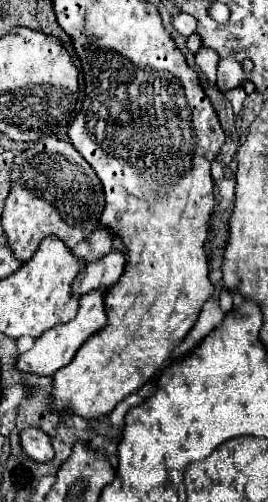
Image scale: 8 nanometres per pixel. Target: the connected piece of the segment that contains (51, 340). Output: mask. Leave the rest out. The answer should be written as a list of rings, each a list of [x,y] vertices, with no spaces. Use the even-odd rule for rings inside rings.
[[[91,291],[89,295],[83,295],[79,299],[79,311],[75,315],[73,321],[61,323],[49,331],[45,331],[37,341],[35,347],[29,349],[27,353],[19,355],[17,359],[17,369],[19,371],[27,371],[27,373],[37,373],[37,375],[53,375],[55,371],[59,371],[61,367],[65,367],[67,363],[71,363],[71,359],[75,357],[77,349],[95,333],[99,333],[105,325],[107,325],[107,315],[105,315],[105,293],[107,291]]]

